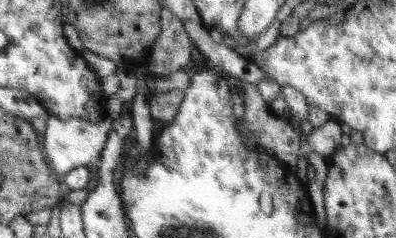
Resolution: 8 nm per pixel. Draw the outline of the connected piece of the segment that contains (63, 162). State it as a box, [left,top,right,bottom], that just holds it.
[43,112,113,175]

